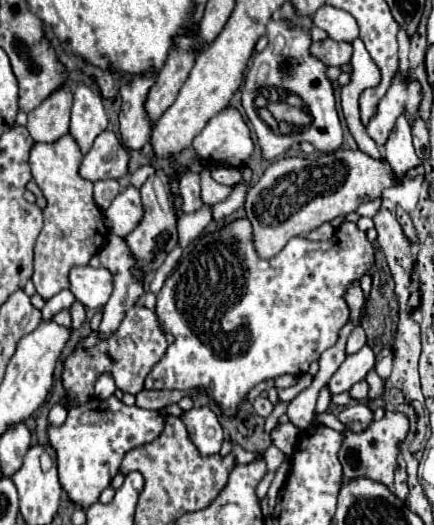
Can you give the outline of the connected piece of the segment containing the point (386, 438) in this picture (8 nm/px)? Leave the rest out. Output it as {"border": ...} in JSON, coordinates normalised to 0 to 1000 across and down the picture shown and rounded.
{"border":[[[889,783],[889,790],[876,802],[857,802],[829,825],[793,813],[793,821],[788,821],[793,840],[788,840],[788,851],[779,863],[793,912],[839,909],[839,912],[857,912],[857,916],[880,920],[894,931],[903,931],[908,897],[912,897],[912,870],[917,870],[917,859],[922,859],[922,848],[926,848],[935,825],[940,825],[940,798],[917,783]]]}

